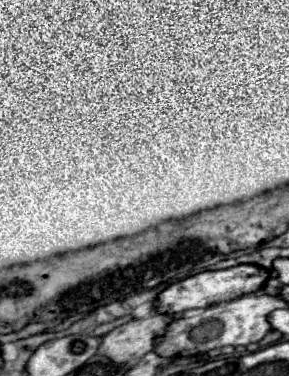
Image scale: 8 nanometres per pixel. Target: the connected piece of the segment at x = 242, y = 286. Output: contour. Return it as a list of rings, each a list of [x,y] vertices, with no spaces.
[[[240,264],[240,266],[226,268],[226,270],[206,270],[206,272],[188,276],[180,282],[170,284],[168,288],[164,288],[158,294],[154,306],[160,314],[180,314],[190,308],[208,308],[212,304],[228,302],[228,300],[234,300],[242,294],[250,294],[250,292],[260,290],[262,284],[266,282],[266,278],[268,278],[268,272],[258,266],[252,266],[252,264]]]

